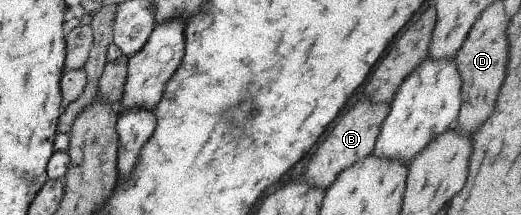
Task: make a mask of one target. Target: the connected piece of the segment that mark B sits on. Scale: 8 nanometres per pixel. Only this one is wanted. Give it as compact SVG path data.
M361 102L361 104L355 104L351 110L347 110L345 114L341 114L339 116L341 120L337 120L333 124L331 132L323 138L323 142L317 146L317 150L309 158L309 164L305 166L307 168L305 182L313 184L314 188L322 189L325 192L331 184L334 184L336 177L344 169L371 155L381 124L389 113L389 108L389 104Z

